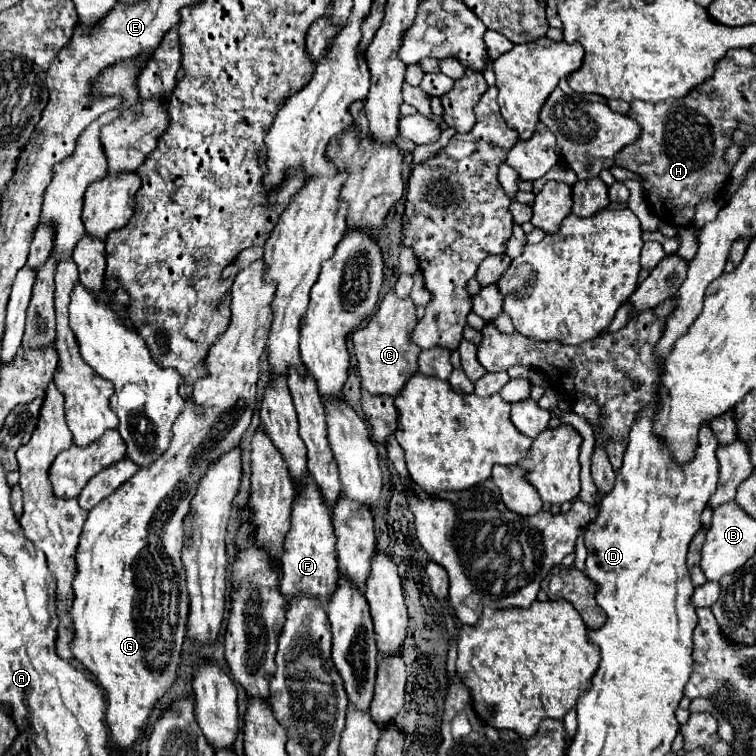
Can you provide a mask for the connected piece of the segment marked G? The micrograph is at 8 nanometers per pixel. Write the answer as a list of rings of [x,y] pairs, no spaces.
[[[256,261],[256,265],[250,265],[248,269],[244,269],[244,273],[238,273],[234,277],[234,285],[232,285],[232,319],[230,325],[226,329],[224,335],[218,337],[218,341],[210,347],[206,363],[208,363],[208,375],[204,379],[198,379],[194,383],[194,391],[192,391],[192,399],[198,401],[200,405],[204,405],[204,415],[196,417],[196,413],[192,413],[192,409],[186,409],[174,425],[174,437],[172,443],[174,445],[174,465],[172,461],[156,461],[150,467],[140,467],[138,473],[134,477],[130,477],[126,483],[122,483],[112,495],[108,495],[106,499],[102,499],[90,513],[88,519],[84,523],[84,531],[80,535],[80,543],[76,549],[76,577],[72,581],[74,587],[74,603],[70,607],[70,615],[74,619],[74,639],[72,639],[72,655],[96,677],[98,685],[104,689],[106,701],[108,701],[108,709],[106,709],[106,725],[110,729],[110,743],[118,749],[128,749],[132,747],[140,737],[142,737],[142,729],[144,723],[148,723],[152,709],[156,707],[156,703],[172,689],[172,685],[176,683],[176,671],[178,671],[178,661],[180,661],[180,653],[182,653],[182,643],[184,643],[184,635],[186,635],[186,619],[188,619],[188,593],[186,593],[186,575],[184,575],[184,567],[180,561],[180,549],[182,549],[182,521],[188,515],[188,501],[192,501],[192,493],[196,491],[196,481],[200,481],[200,477],[204,477],[204,467],[208,465],[208,461],[214,461],[216,457],[220,457],[220,453],[232,449],[232,445],[240,443],[242,433],[248,429],[252,413],[254,413],[254,405],[256,405],[256,381],[258,381],[258,363],[262,357],[262,349],[266,345],[268,339],[268,331],[270,331],[270,323],[272,323],[272,311],[266,307],[272,301],[272,293],[276,291],[276,285],[268,285],[262,277],[260,277],[260,269],[264,269],[262,261]]]

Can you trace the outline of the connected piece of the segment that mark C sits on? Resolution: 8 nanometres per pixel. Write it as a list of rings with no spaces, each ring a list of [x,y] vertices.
[[[394,291],[386,293],[382,303],[378,305],[376,315],[364,329],[356,329],[352,333],[354,353],[358,361],[358,373],[362,377],[362,387],[370,393],[386,393],[396,397],[406,381],[418,371],[418,355],[420,347],[412,343],[410,335],[418,317],[414,313],[414,303],[410,297],[400,299]]]

